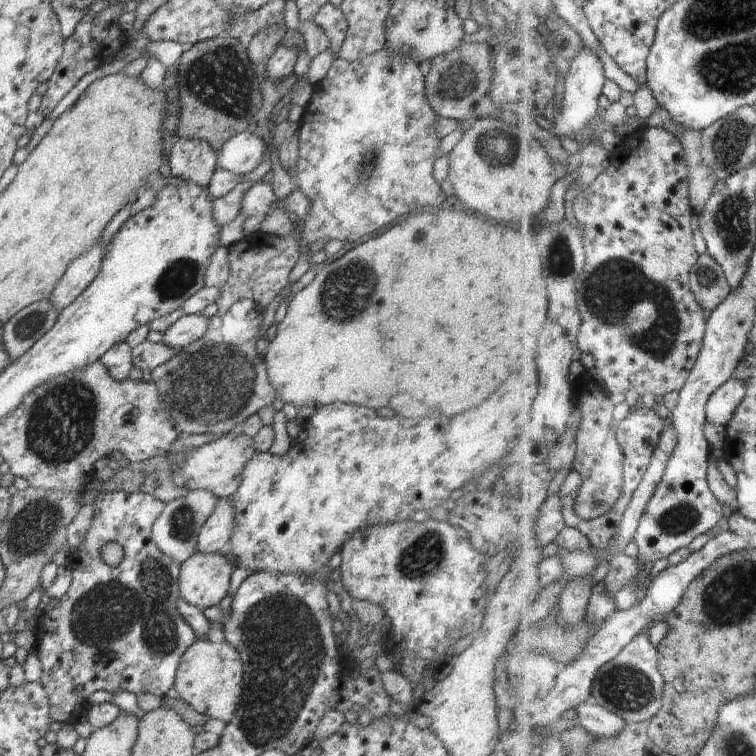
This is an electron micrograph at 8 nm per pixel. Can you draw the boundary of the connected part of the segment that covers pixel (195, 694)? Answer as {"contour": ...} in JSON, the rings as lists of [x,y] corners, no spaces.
{"contour":[[[198,638],[182,655],[173,687],[180,699],[194,710],[228,724],[241,701],[243,676],[241,654],[229,642],[215,643]]]}

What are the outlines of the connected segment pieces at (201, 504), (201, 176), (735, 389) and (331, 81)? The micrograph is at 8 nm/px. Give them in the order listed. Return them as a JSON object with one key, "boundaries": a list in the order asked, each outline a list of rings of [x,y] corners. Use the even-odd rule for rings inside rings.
{"boundaries":[[[[196,489],[188,495],[165,503],[162,514],[154,521],[151,528],[151,539],[154,544],[174,562],[181,565],[187,558],[197,552],[197,540],[200,529],[206,519],[215,511],[218,498],[210,491]]],[[[179,139],[168,158],[171,176],[208,188],[210,178],[218,167],[217,152],[198,139]]],[[[729,380],[709,400],[709,422],[728,426],[734,413],[747,393],[747,384],[743,380]]],[[[384,48],[366,58],[352,62],[335,58],[326,76],[320,82],[313,84],[312,97],[304,107],[306,111],[298,122],[299,157],[297,158],[296,168],[297,186],[306,195],[306,198],[309,198],[311,204],[310,214],[297,223],[299,239],[304,246],[311,245],[316,240],[322,240],[322,238],[331,238],[331,240],[336,238],[336,240],[342,240],[346,244],[352,244],[352,242],[358,242],[364,236],[376,234],[382,228],[390,226],[398,216],[404,216],[404,214],[410,214],[418,210],[427,210],[430,209],[430,206],[442,206],[444,198],[447,197],[440,189],[439,182],[433,177],[434,161],[438,158],[438,147],[442,140],[442,138],[436,136],[434,126],[439,116],[432,110],[426,98],[426,77],[422,75],[419,64],[406,53],[395,55]]]]}

